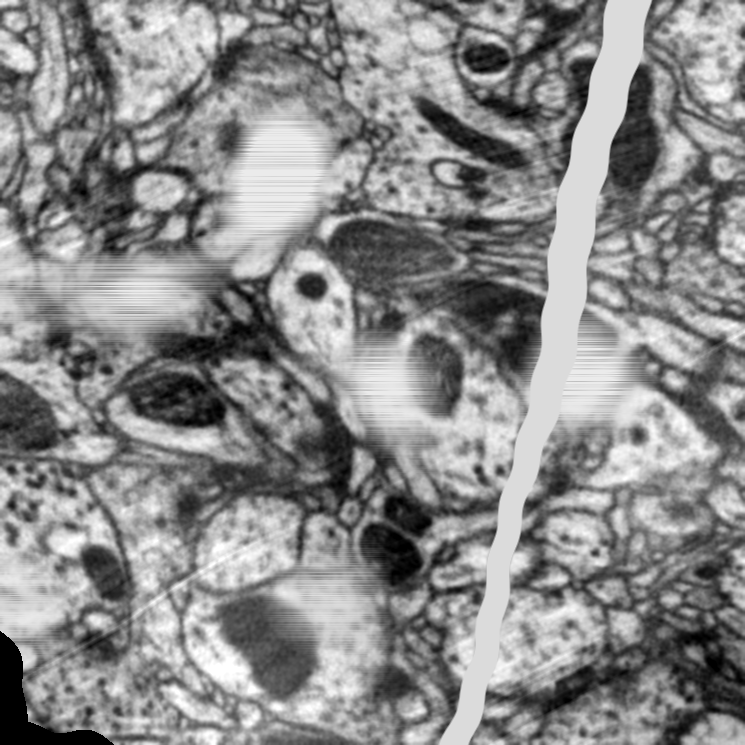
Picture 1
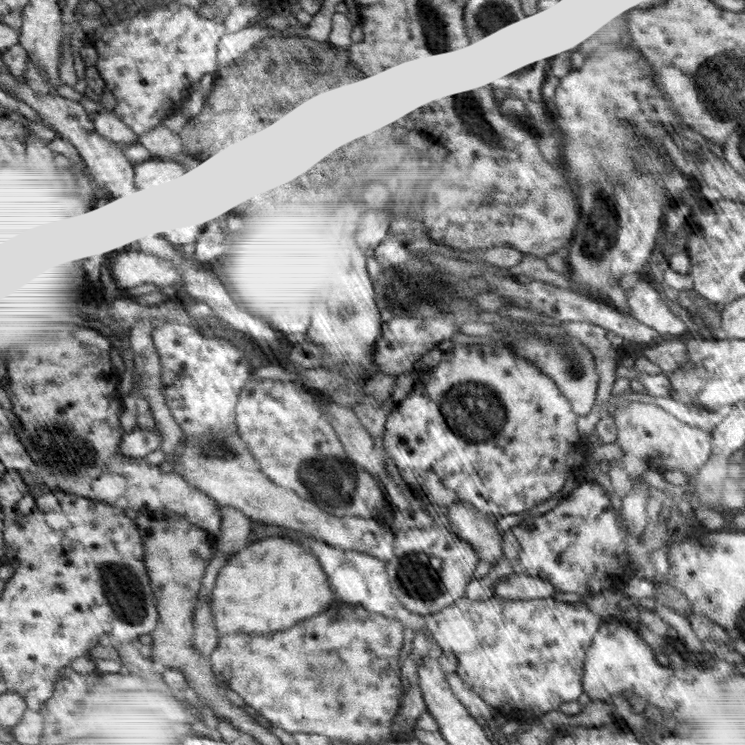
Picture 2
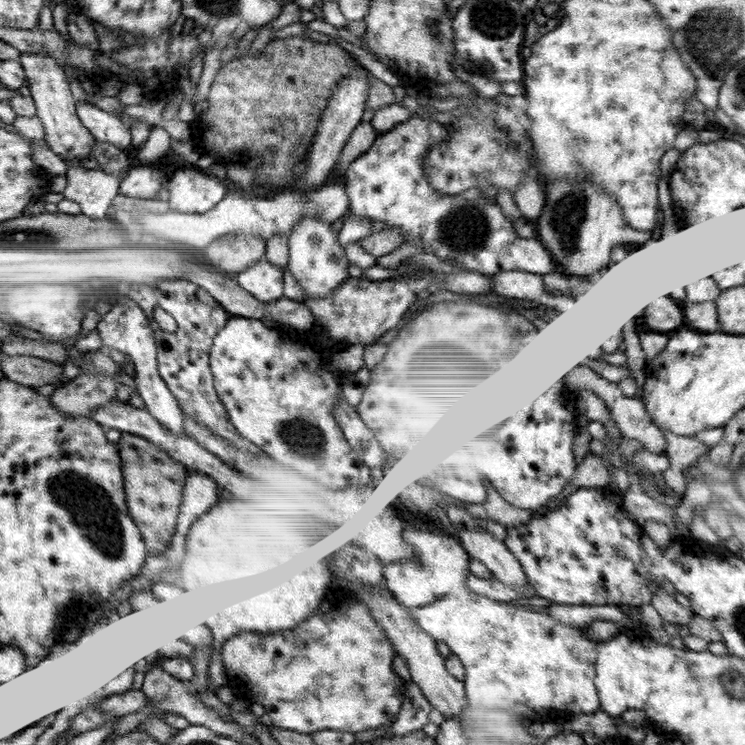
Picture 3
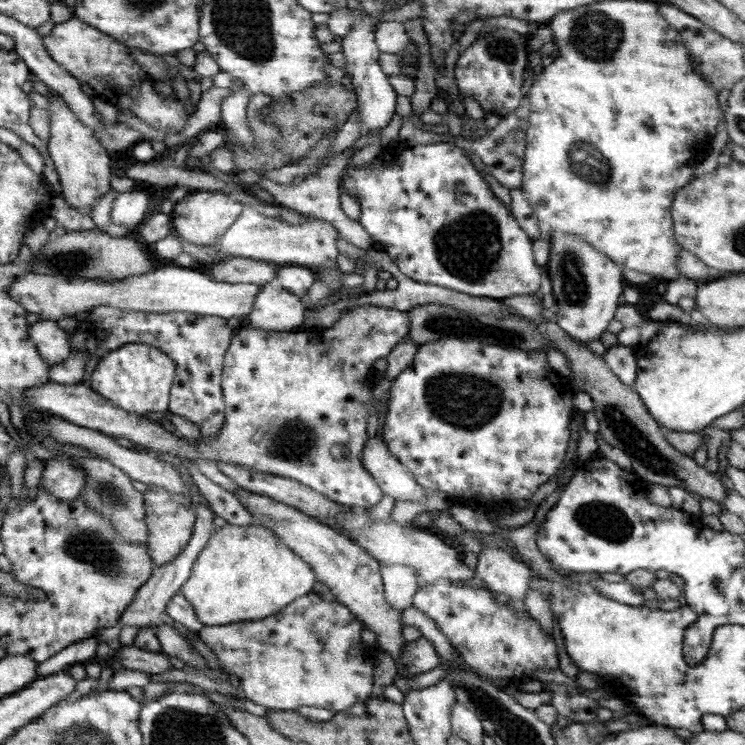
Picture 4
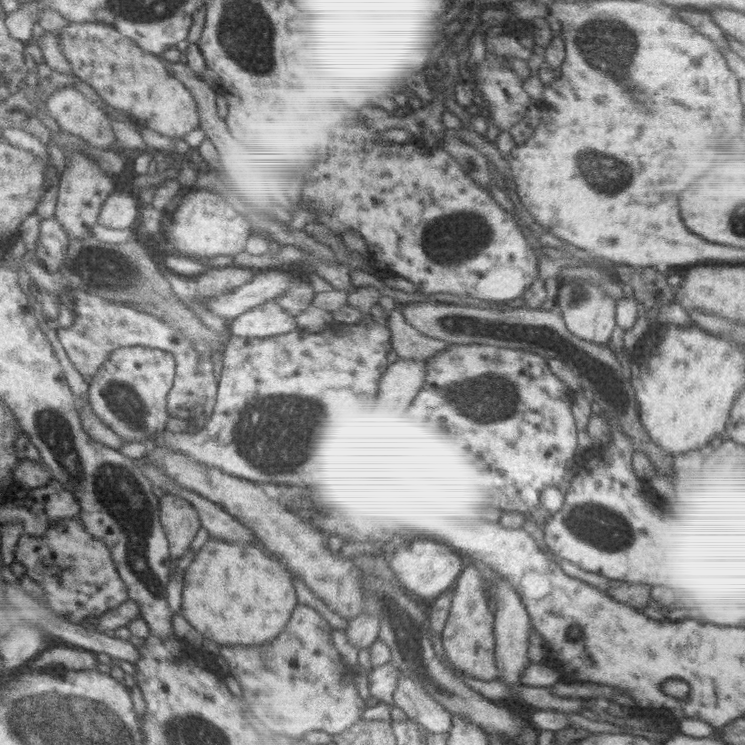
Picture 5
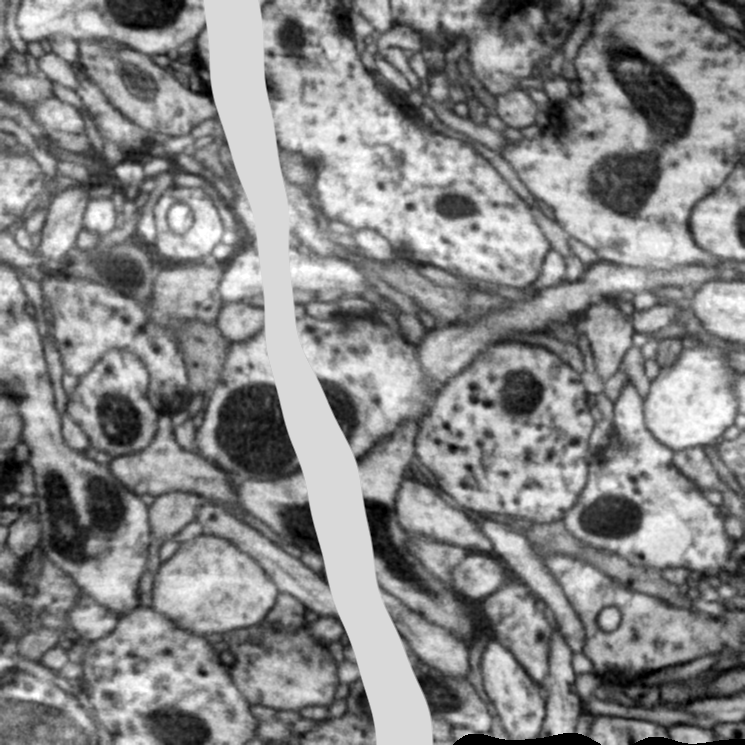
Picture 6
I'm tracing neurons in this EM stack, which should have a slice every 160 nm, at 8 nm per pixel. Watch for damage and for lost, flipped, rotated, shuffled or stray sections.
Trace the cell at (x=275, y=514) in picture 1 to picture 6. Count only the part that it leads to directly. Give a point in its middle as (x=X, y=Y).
(x=212, y=587)

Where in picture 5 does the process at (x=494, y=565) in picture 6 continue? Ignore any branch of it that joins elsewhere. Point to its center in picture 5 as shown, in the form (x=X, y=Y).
(x=426, y=570)

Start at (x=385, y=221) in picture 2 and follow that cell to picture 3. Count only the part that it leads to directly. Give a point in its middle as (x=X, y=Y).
(x=234, y=213)

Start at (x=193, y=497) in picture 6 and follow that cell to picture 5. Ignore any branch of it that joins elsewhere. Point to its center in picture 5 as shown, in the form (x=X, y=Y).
(x=180, y=521)

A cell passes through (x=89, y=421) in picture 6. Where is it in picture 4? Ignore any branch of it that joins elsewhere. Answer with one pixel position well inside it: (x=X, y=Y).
(x=140, y=378)

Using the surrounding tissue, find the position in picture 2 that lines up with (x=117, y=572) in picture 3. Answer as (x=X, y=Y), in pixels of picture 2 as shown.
(x=134, y=626)

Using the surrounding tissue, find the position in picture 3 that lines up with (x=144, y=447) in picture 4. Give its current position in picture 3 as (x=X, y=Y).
(x=131, y=399)

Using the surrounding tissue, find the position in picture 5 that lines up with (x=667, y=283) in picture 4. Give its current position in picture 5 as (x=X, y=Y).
(x=671, y=265)

